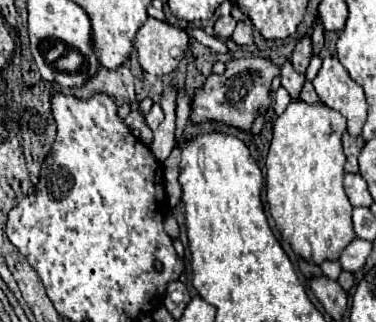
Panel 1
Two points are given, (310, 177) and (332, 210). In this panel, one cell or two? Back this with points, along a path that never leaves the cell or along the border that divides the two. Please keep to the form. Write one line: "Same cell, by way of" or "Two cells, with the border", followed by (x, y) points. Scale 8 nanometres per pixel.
Same cell, by way of (321, 192)

